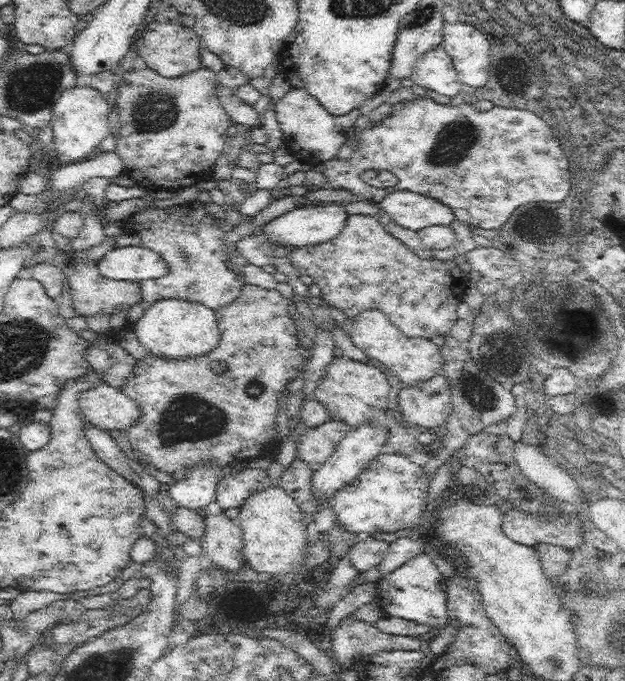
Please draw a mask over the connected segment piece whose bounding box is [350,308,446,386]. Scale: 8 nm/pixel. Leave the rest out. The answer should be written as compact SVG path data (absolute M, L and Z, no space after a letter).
M377 308L366 310L353 319L352 342L368 359L379 360L401 380L403 386L416 386L416 382L428 380L442 371L446 352L440 341L426 338L408 338Z

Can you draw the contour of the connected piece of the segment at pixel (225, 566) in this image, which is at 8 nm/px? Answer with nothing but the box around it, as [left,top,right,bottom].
[201,512,246,571]

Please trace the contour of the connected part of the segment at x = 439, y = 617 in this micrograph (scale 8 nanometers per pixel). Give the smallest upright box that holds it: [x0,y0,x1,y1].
[377,554,450,629]

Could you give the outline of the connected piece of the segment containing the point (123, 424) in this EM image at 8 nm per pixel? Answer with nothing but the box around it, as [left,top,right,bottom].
[78,382,140,430]

